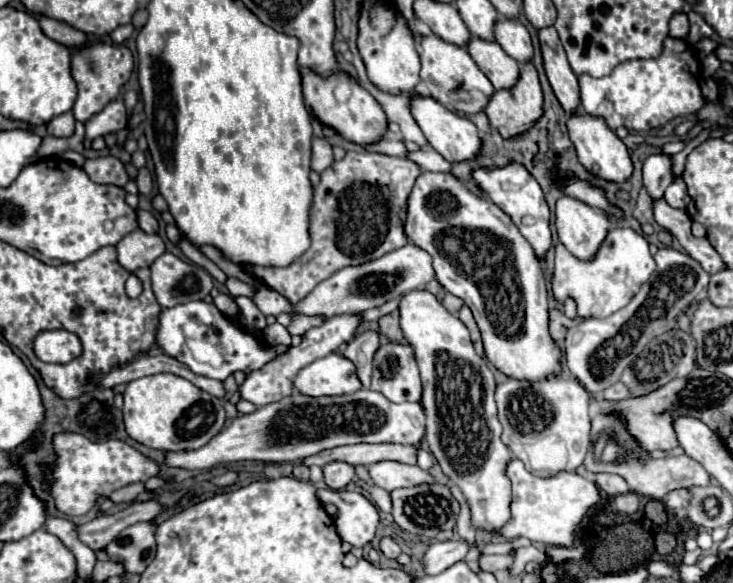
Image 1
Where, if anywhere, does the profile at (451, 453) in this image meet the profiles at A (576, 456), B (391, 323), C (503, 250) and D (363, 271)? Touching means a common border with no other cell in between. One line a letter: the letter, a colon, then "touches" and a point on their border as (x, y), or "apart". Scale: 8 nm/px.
A: touches (500, 423)
B: touches (400, 326)
C: touches (489, 363)
D: touches (412, 290)

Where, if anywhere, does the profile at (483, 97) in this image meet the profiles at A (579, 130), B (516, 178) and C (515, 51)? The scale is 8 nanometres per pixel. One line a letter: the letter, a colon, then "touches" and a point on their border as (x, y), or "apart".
A: apart
B: apart
C: apart

